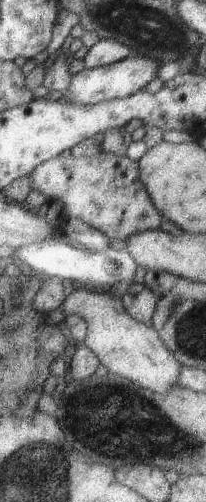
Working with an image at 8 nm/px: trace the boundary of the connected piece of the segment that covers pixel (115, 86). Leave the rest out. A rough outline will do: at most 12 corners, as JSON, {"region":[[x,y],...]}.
{"region":[[131,54],[70,76],[59,100],[92,106],[130,96],[161,63]]}

